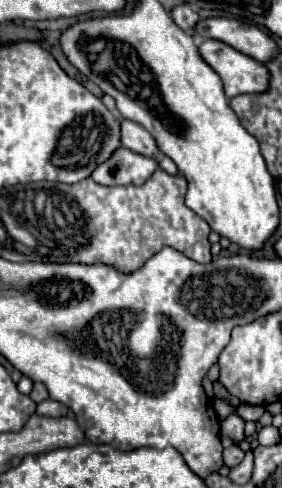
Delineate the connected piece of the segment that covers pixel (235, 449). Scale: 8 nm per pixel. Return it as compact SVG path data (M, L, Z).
M233 444L233 446L225 448L223 458L225 458L225 464L227 464L229 468L233 468L233 466L237 466L237 464L243 460L243 450L241 450L237 444Z

